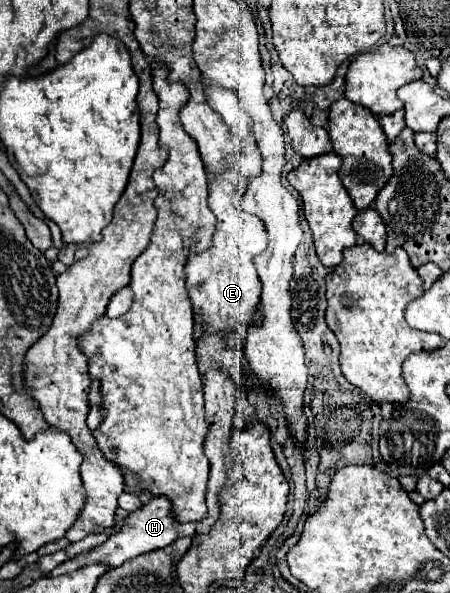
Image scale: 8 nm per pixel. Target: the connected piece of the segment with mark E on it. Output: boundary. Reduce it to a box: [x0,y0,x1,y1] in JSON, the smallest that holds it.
[186,162,268,330]

